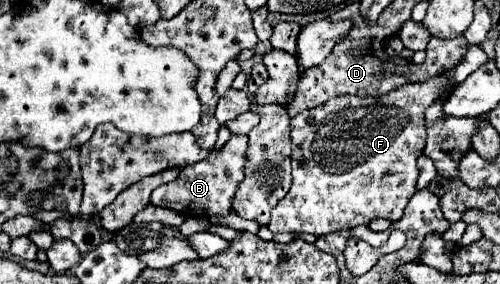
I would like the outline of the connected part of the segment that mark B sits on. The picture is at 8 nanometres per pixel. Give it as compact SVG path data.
M232 135L222 151L212 151L208 159L196 165L184 167L172 183L160 185L152 193L152 205L178 211L182 217L206 217L206 215L226 215L232 211L232 197L238 183L244 179L244 151L248 147L246 135Z

